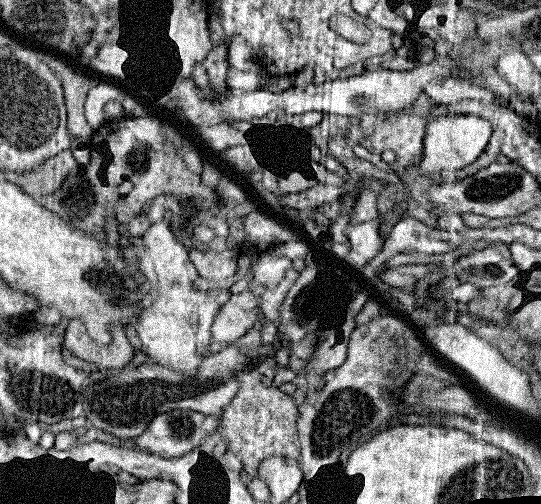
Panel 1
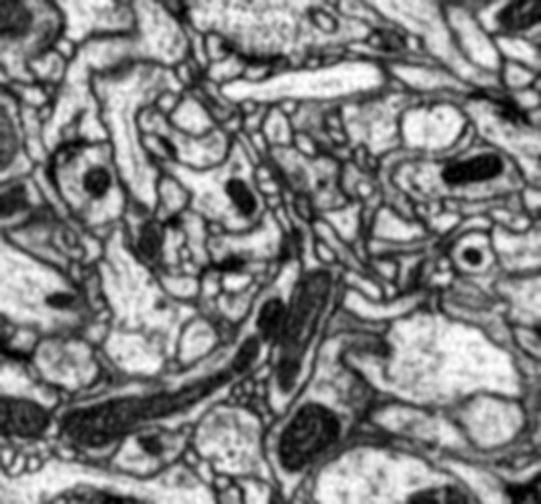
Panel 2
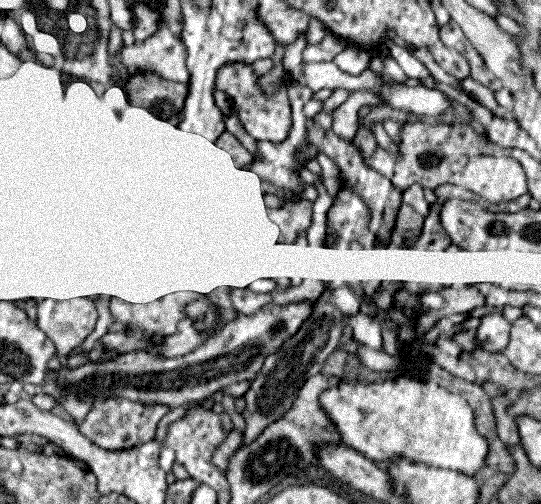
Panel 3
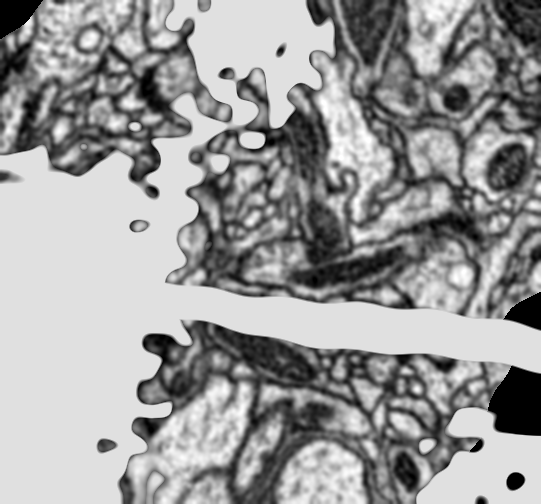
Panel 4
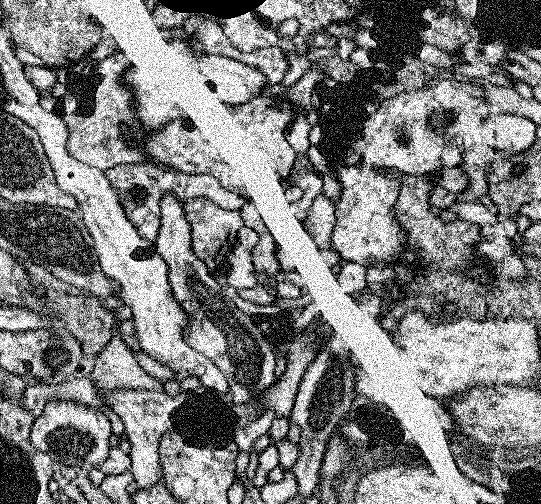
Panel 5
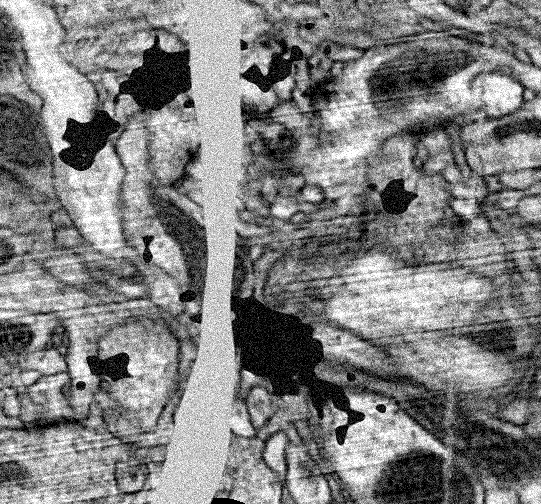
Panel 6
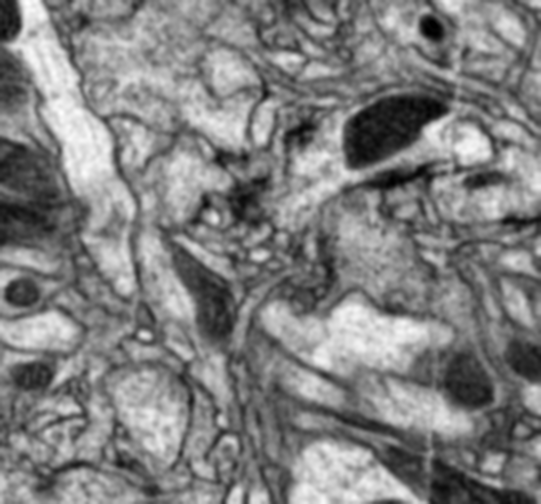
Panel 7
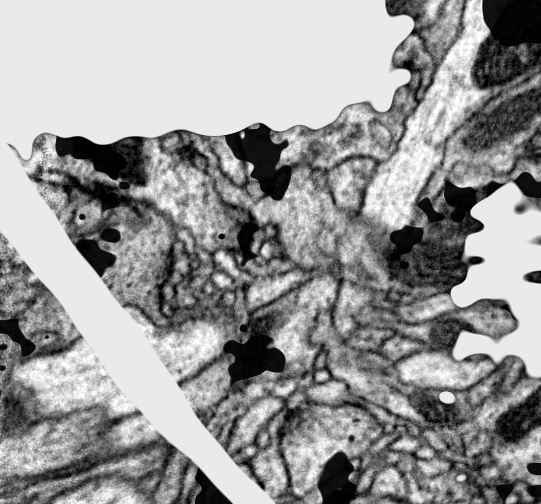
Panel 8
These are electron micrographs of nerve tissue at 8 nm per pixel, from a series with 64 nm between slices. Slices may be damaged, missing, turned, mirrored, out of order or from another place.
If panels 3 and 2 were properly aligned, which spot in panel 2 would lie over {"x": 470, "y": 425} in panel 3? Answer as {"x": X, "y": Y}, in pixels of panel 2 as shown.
{"x": 485, "y": 343}

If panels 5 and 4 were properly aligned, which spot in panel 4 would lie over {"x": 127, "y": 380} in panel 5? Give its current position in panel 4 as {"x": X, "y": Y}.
{"x": 421, "y": 162}

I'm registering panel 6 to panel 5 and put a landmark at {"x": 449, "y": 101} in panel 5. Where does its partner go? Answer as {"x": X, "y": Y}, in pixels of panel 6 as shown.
{"x": 440, "y": 55}

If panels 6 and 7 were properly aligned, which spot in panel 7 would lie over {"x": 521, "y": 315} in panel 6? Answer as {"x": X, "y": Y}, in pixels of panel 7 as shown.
{"x": 497, "y": 367}

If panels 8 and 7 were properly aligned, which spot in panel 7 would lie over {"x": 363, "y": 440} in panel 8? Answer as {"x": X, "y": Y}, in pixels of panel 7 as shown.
{"x": 111, "y": 406}

